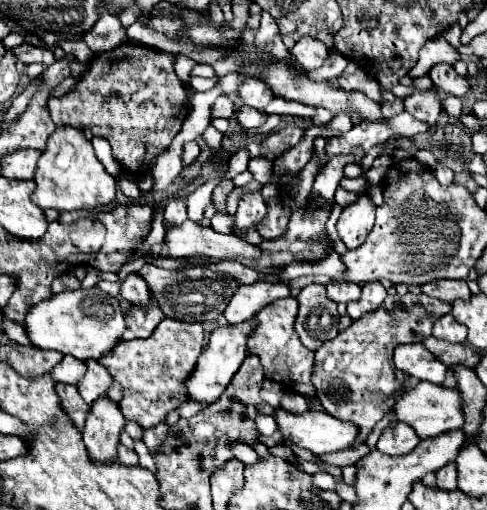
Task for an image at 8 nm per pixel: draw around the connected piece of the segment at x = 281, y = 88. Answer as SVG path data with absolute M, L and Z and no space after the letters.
M276 62L276 64L270 64L260 76L260 80L264 80L276 96L282 96L282 98L288 98L288 100L298 100L298 102L304 102L304 104L310 104L310 106L324 106L328 110L332 110L332 114L338 114L340 110L346 110L348 114L352 112L358 112L362 118L366 120L372 120L372 122L378 122L378 120L384 120L382 114L380 114L380 104L366 98L362 92L344 92L342 88L332 88L328 86L326 82L312 82L308 78L294 78L294 74L288 70L286 64L282 62Z

